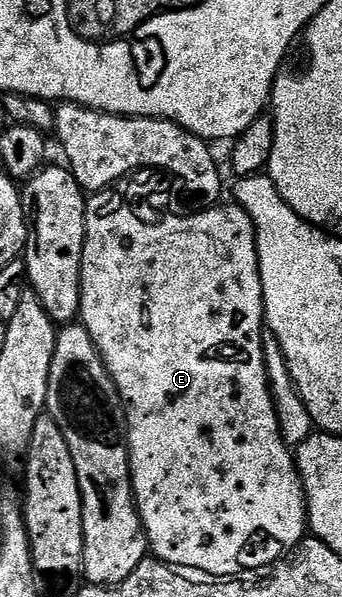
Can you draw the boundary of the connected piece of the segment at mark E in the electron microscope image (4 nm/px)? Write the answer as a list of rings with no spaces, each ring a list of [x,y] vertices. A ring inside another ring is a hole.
[[[139,170],[119,180],[117,184],[104,189],[102,192],[93,193],[86,201],[86,241],[84,242],[84,254],[82,255],[82,301],[80,302],[80,323],[88,330],[92,342],[102,355],[104,366],[116,382],[116,390],[120,394],[123,404],[126,405],[126,446],[130,449],[130,480],[134,484],[134,502],[138,505],[138,513],[142,519],[142,528],[146,532],[146,543],[149,551],[157,559],[170,565],[175,570],[190,570],[195,568],[198,573],[206,578],[238,578],[243,574],[250,574],[253,568],[266,570],[278,563],[279,560],[290,555],[301,540],[307,539],[308,521],[306,518],[306,493],[307,489],[302,488],[302,476],[298,473],[298,468],[294,465],[295,453],[284,442],[280,434],[280,422],[276,418],[276,406],[274,405],[274,393],[270,391],[270,376],[266,372],[266,351],[262,345],[262,333],[264,331],[264,306],[262,305],[262,287],[260,286],[260,270],[258,269],[258,255],[256,254],[256,238],[254,237],[254,227],[252,218],[244,209],[237,206],[222,208],[223,206],[210,206],[206,212],[198,212],[195,216],[162,216],[159,220],[149,220],[146,212],[142,209],[142,204],[150,204],[153,200],[158,200],[162,196],[162,191],[166,188],[167,177],[158,170]],[[198,532],[222,532],[222,560],[218,560],[218,544],[214,540],[198,540]]]

